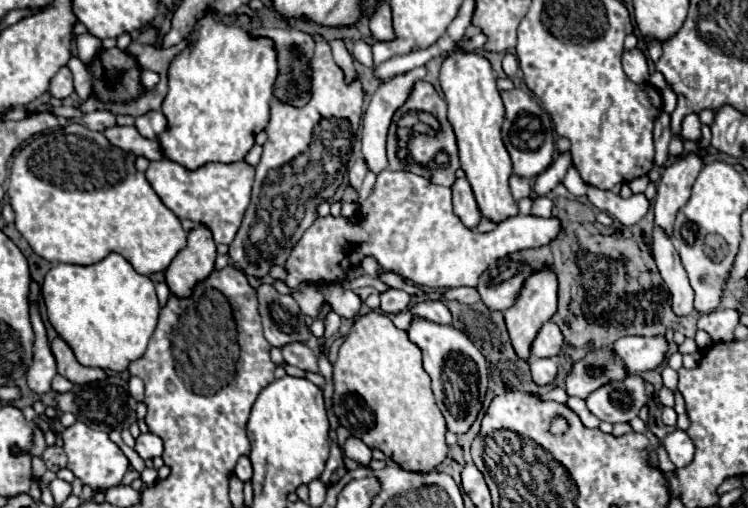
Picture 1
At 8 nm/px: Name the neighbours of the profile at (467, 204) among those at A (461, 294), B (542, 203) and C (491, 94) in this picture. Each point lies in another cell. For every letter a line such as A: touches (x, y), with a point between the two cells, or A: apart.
A: apart
B: apart
C: touches (474, 196)

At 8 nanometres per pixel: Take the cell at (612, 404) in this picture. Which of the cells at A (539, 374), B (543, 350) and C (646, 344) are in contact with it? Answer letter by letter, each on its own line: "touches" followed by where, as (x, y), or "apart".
A: apart
B: apart
C: touches (635, 372)

